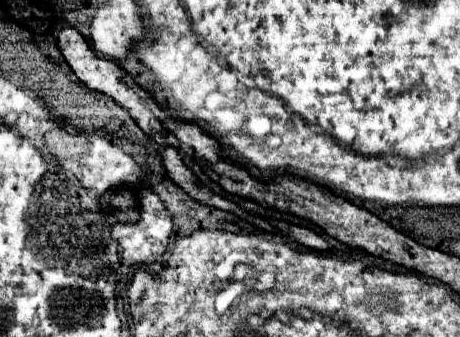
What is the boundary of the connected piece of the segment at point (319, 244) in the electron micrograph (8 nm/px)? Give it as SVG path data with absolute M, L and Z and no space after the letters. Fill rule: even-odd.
M293 226L291 230L289 230L289 234L297 240L297 242L301 242L301 244L305 244L305 246L311 248L312 250L325 252L329 250L327 242L314 231L301 227L301 226Z

